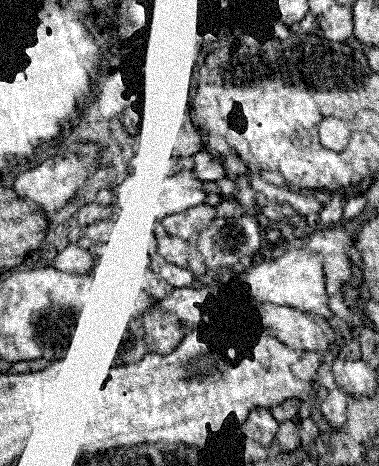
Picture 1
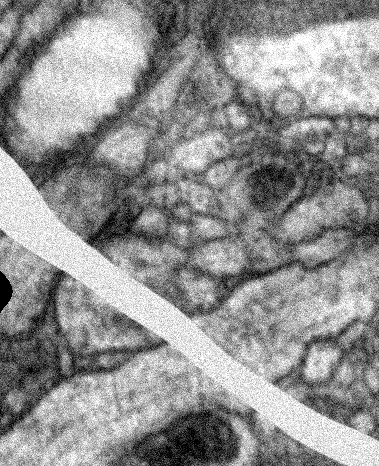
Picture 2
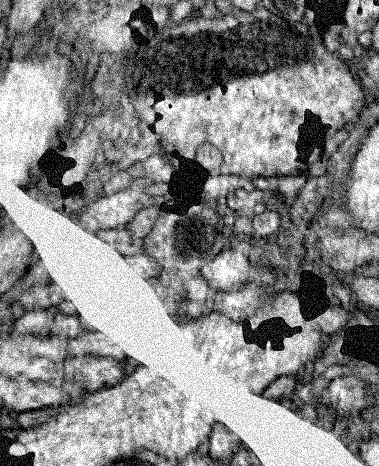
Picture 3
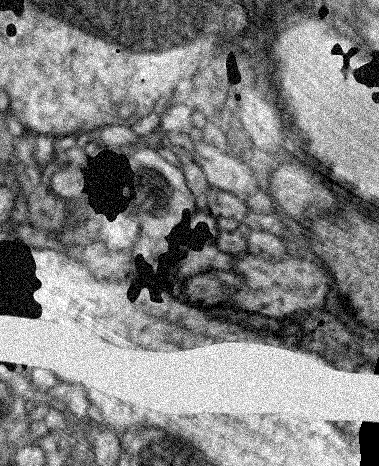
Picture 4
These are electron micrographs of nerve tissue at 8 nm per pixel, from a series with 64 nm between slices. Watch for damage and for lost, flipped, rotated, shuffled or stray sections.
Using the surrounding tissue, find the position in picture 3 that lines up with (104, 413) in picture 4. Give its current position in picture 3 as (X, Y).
(195, 443)

